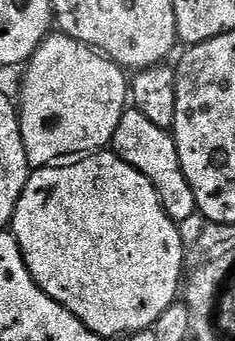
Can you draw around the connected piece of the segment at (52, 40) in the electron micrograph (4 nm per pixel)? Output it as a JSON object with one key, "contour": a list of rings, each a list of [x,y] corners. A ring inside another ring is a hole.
{"contour":[[[52,34],[38,46],[23,72],[18,115],[26,158],[33,169],[111,145],[114,130],[130,104],[130,80],[119,64],[80,40]]]}

